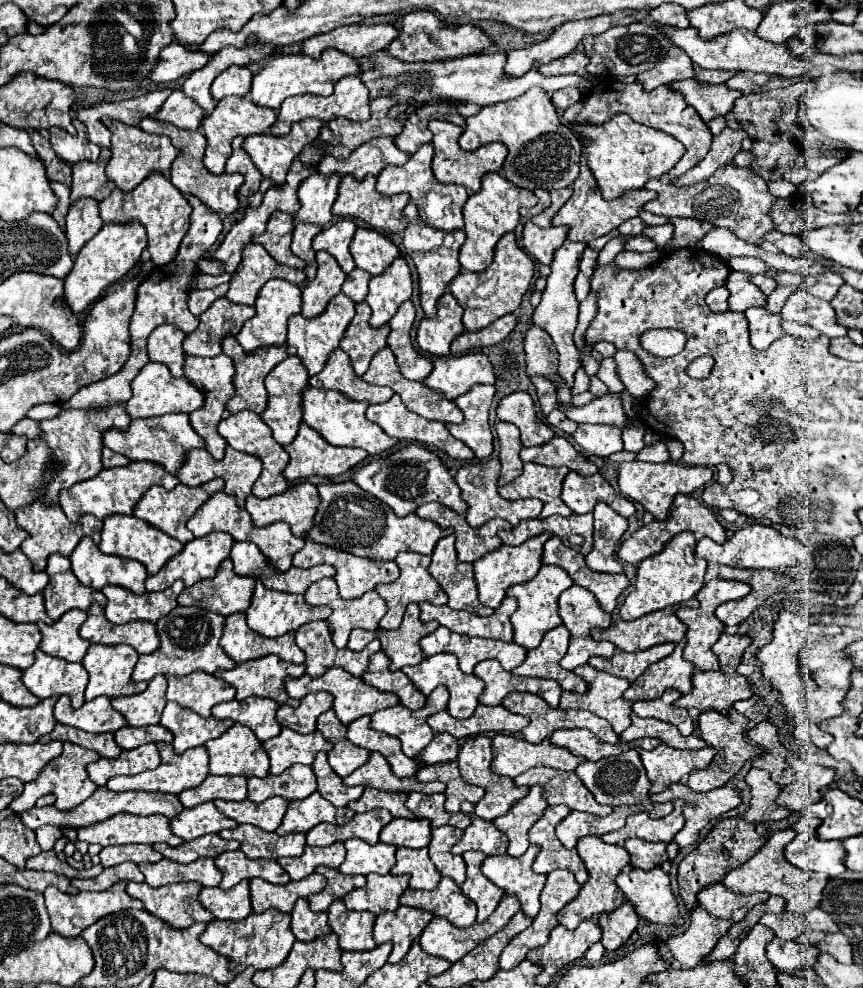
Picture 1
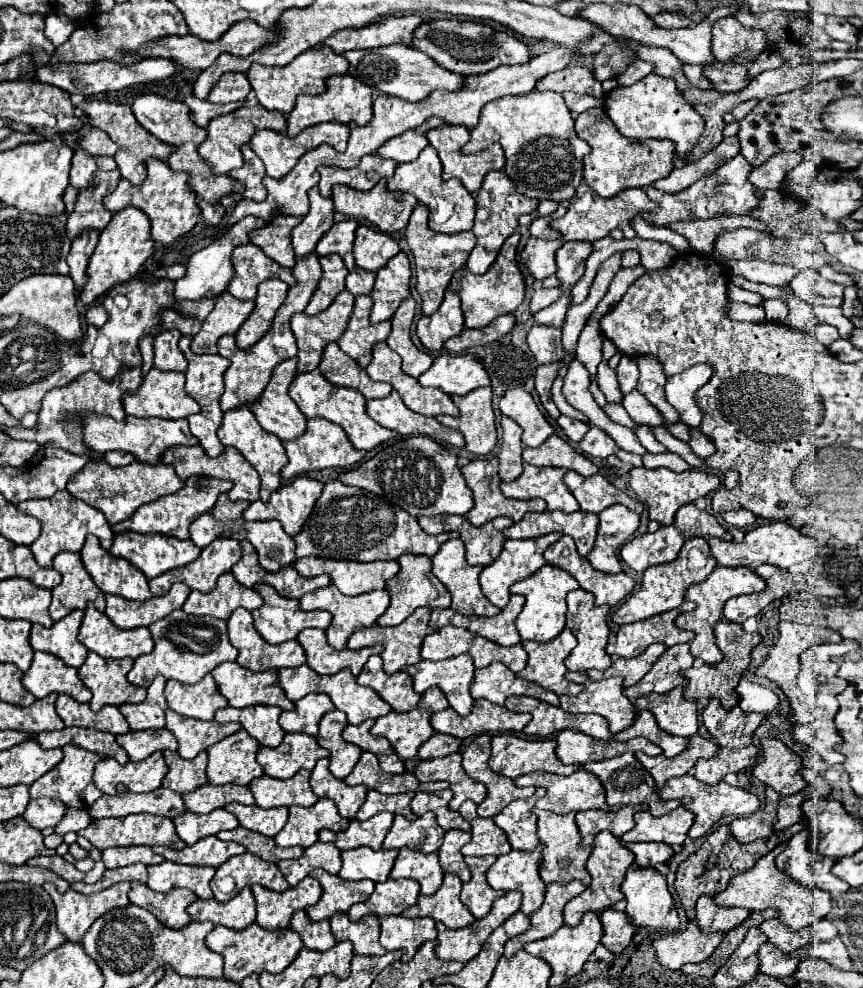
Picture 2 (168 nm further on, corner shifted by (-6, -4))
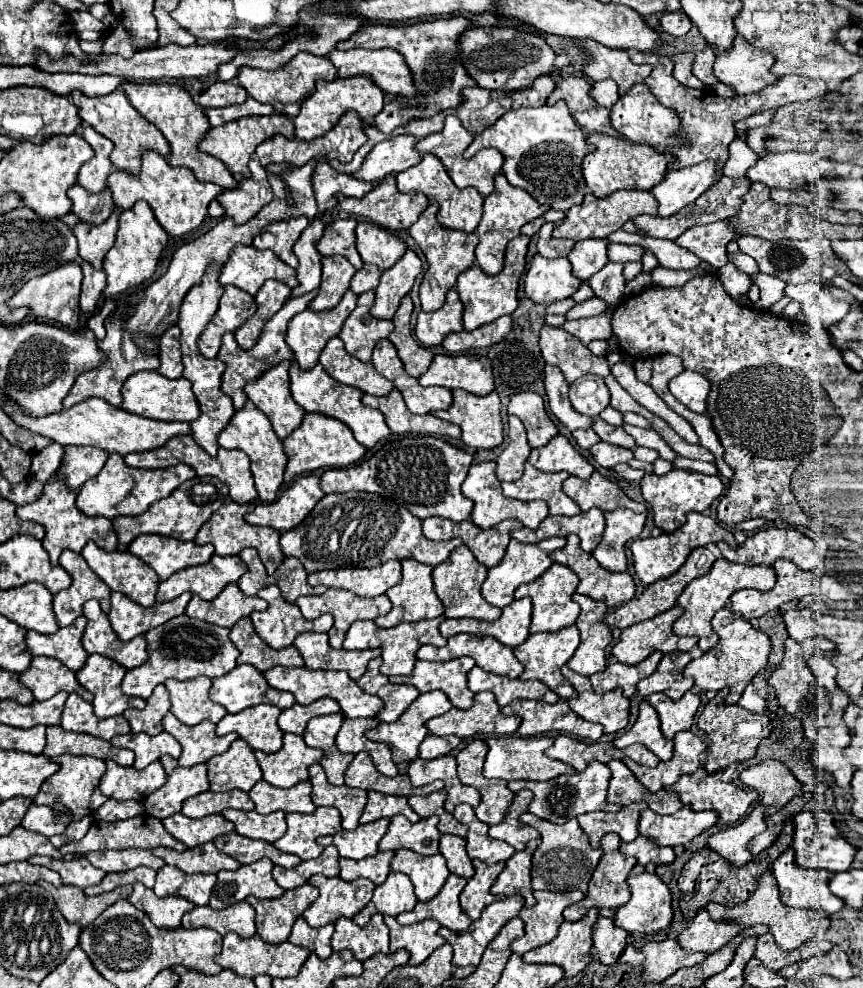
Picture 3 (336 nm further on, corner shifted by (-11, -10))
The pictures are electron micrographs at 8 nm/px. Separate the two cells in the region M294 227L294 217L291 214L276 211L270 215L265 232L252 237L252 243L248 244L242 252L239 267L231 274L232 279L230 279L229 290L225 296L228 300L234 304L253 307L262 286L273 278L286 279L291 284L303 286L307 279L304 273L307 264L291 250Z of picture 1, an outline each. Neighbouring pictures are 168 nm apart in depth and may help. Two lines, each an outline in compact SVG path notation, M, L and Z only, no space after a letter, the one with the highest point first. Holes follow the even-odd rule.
M273 212L269 217L265 232L252 237L252 243L264 246L279 264L305 270L307 264L291 250L294 227L294 217L291 214Z
M251 243L242 252L239 267L231 274L226 298L234 304L254 306L262 286L273 278L286 279L291 284L303 286L307 279L304 270L279 264L264 246Z

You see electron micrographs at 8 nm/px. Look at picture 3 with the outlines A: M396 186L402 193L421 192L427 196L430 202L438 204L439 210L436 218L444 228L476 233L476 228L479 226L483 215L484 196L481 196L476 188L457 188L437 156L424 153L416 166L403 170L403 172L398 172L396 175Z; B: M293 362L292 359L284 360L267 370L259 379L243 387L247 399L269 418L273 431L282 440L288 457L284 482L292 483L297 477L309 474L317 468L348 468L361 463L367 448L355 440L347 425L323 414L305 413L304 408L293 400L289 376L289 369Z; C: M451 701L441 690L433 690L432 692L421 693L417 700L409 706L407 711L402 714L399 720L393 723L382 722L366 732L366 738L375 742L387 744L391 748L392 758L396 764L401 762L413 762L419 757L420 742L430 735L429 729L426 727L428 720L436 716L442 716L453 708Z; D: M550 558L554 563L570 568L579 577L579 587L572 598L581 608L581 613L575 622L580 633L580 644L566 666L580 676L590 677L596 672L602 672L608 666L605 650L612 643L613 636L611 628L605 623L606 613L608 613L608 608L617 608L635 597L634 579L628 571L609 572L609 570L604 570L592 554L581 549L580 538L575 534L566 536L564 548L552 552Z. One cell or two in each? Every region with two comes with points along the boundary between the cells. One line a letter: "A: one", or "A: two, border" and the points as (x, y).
A: one
B: two, border (306, 413), (297, 427), (282, 441)
C: one
D: two, border (576, 593), (590, 596), (595, 600), (601, 600), (608, 607)

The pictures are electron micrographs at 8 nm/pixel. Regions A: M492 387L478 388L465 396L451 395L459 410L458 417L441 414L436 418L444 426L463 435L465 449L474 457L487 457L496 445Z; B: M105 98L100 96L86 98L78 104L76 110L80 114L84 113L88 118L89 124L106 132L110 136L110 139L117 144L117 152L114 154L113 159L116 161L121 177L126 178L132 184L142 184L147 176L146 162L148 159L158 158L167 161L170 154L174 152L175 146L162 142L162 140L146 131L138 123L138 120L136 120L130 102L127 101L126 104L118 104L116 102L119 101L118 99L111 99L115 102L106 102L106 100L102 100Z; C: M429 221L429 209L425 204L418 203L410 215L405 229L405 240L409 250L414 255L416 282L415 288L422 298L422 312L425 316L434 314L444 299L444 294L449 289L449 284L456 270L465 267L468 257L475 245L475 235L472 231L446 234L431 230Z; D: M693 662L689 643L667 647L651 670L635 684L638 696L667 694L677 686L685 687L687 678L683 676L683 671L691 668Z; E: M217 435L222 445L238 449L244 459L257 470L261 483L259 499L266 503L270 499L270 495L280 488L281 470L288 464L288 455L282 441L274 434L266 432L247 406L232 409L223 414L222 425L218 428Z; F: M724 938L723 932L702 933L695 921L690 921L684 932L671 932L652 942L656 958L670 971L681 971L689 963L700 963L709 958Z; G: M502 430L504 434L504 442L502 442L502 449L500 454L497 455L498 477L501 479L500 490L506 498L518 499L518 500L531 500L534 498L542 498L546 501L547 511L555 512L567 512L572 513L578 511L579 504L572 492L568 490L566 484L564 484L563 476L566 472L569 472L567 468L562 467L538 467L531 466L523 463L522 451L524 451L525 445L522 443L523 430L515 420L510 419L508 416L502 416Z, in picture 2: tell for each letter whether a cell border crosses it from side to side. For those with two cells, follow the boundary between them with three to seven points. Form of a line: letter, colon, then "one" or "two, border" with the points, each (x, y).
A: one
B: one
C: one
D: one
E: one
F: one
G: two, border (523, 463), (522, 471), (512, 481), (501, 482)

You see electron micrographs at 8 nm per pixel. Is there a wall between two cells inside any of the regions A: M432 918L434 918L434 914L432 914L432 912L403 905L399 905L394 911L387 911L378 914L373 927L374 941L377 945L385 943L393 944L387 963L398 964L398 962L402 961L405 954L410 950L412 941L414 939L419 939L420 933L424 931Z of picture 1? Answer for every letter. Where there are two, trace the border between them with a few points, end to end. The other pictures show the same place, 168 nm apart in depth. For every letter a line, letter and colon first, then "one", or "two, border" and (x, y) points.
A: one

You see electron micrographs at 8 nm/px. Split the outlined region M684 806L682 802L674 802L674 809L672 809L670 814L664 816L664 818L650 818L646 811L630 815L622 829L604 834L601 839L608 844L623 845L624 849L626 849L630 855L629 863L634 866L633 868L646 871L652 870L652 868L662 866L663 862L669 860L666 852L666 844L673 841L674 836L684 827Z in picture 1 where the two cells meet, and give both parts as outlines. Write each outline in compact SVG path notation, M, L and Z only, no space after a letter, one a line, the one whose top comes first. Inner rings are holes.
M674 802L674 809L664 818L650 818L646 811L630 815L622 829L604 834L601 839L612 845L624 845L630 838L638 838L645 842L670 843L684 827L684 806L682 802Z
M630 838L624 842L624 849L630 855L630 864L633 868L652 870L662 866L668 859L665 842L645 842L638 838Z

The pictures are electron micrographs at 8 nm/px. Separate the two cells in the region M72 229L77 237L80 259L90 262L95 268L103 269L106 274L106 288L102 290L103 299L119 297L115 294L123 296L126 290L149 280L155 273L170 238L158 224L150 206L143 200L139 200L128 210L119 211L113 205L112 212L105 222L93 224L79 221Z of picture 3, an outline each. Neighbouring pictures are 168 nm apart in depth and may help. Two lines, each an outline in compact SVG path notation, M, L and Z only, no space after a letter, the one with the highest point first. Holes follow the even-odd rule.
M139 200L132 208L120 211L119 229L115 242L102 263L102 269L106 274L106 288L102 290L102 298L119 297L115 294L123 296L126 290L135 288L149 280L158 267L157 264L160 262L169 238L167 232L162 230L158 224L147 202Z
M113 205L112 212L105 222L100 224L77 222L72 229L77 237L80 259L90 262L95 268L102 269L105 255L115 242L119 229L119 217L120 211Z

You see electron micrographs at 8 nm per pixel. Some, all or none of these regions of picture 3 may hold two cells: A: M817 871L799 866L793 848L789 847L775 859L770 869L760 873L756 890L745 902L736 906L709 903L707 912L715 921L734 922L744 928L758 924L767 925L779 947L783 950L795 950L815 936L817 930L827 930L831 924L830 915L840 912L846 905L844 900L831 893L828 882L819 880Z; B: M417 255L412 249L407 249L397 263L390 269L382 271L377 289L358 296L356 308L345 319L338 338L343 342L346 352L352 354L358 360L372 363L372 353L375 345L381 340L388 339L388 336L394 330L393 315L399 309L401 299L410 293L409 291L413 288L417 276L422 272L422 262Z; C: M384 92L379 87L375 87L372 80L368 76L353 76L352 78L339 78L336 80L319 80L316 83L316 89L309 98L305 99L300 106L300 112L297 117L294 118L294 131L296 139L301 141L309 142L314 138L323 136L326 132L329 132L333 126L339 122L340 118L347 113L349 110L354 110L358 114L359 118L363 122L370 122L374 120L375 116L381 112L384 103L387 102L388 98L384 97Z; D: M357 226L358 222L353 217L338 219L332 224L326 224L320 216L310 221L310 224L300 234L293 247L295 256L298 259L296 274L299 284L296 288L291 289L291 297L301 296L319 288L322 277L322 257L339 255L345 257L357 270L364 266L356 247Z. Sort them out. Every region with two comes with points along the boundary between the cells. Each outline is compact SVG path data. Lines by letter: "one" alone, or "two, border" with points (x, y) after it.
A: two, border (771, 868), (780, 899), (784, 903), (794, 907), (821, 907), (829, 915)
B: two, border (374, 291), (374, 302), (369, 313), (377, 319), (391, 320)
C: one
D: two, border (326, 224), (322, 231), (322, 236), (316, 242), (316, 249), (322, 256)

